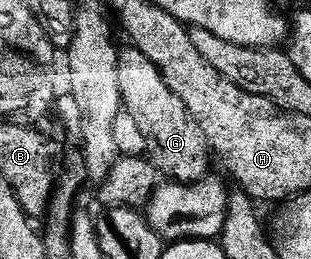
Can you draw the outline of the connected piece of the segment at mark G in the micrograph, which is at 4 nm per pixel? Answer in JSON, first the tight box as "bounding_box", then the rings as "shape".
{"bounding_box":[117,49,215,184],"shape":[[[135,49],[128,50],[122,50],[117,56],[121,105],[123,111],[130,114],[132,120],[139,125],[140,132],[143,133],[146,141],[148,158],[166,180],[188,184],[200,182],[210,174],[209,166],[215,163],[214,152],[209,146],[203,129],[199,129],[199,125],[195,121],[195,117],[191,117],[187,105],[183,101],[179,101],[179,97],[169,88],[167,81],[163,81],[159,69],[155,65],[151,65],[151,61],[147,61],[147,57],[143,57],[143,53],[139,53]]]}

